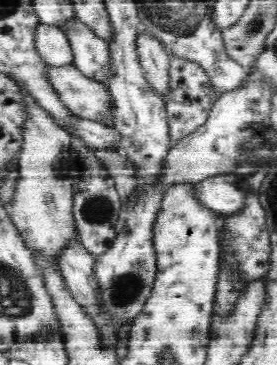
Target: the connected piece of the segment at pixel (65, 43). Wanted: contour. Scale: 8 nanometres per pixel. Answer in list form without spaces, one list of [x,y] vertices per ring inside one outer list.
[[[41,24],[36,41],[38,52],[48,66],[51,68],[73,67],[74,50],[65,31]]]

